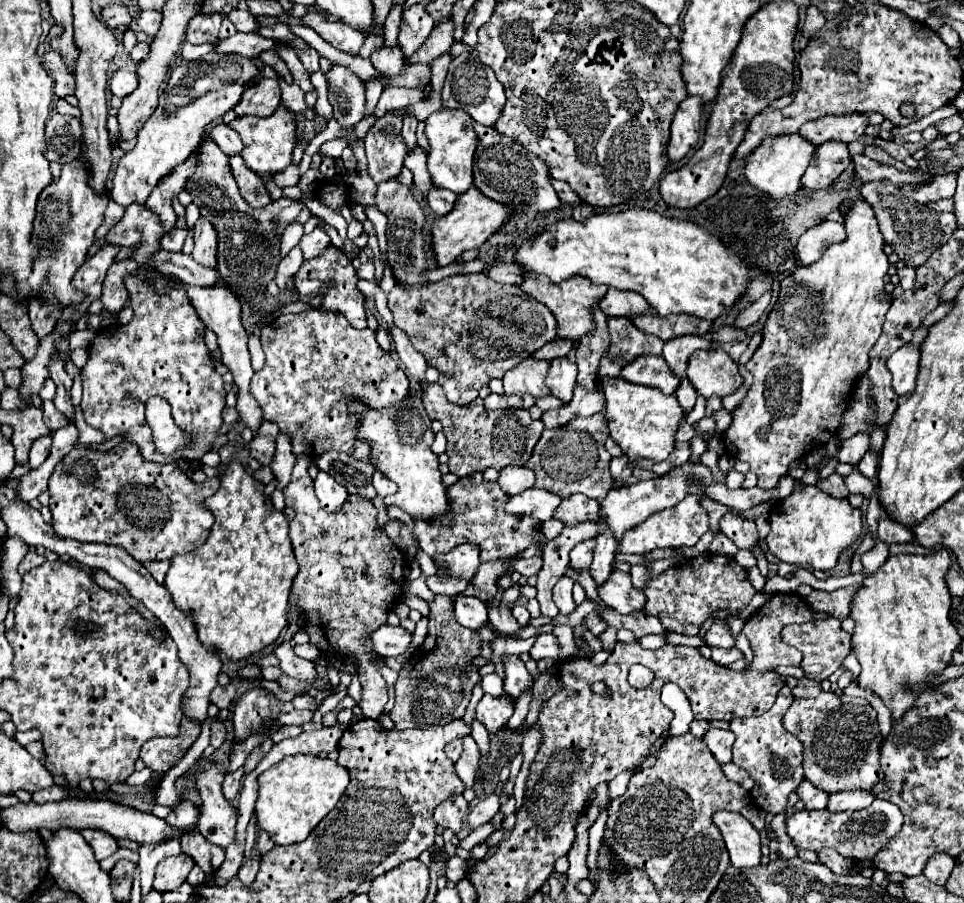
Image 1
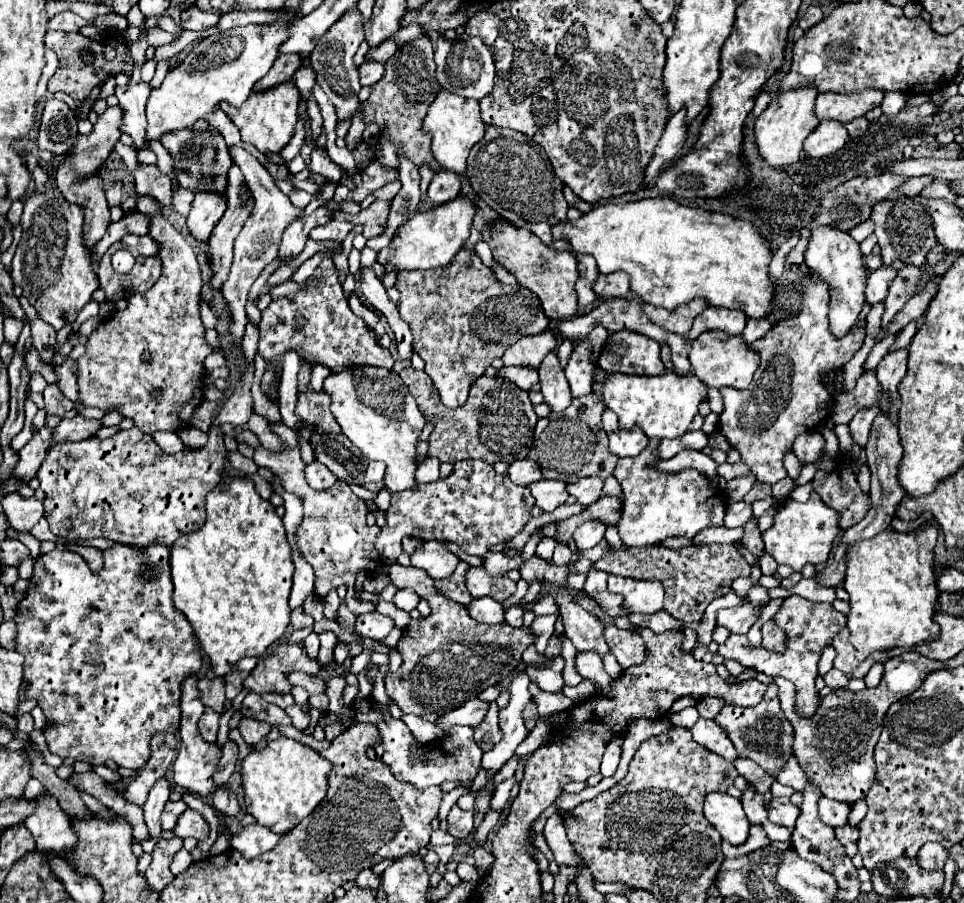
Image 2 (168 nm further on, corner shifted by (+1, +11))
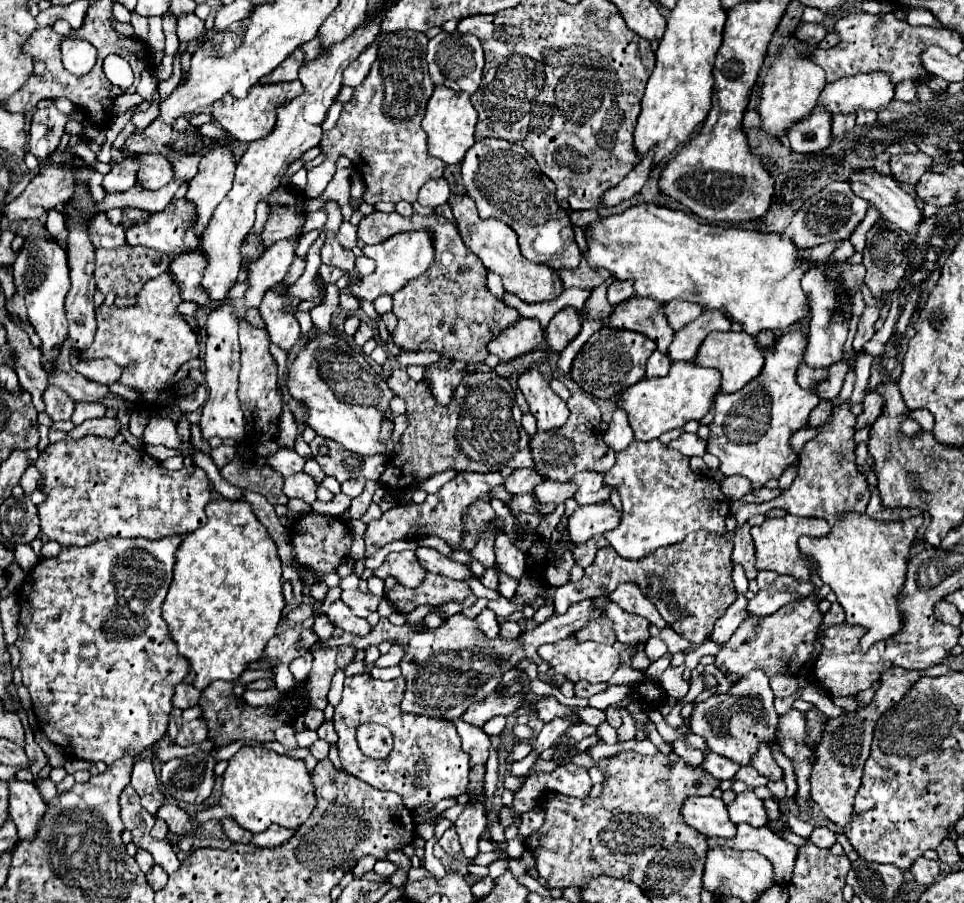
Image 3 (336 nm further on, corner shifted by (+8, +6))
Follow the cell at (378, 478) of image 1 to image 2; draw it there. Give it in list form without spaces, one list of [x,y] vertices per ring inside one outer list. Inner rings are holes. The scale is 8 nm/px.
[[[369,462],[367,472],[365,472],[365,482],[381,482],[385,474],[383,462]]]

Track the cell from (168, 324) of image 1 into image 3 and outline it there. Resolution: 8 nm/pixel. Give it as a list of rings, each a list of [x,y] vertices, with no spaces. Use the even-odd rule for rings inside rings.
[[[164,271],[162,275],[144,284],[136,304],[122,308],[101,305],[95,310],[98,329],[94,341],[88,347],[88,351],[80,355],[80,361],[100,357],[112,359],[124,369],[118,383],[138,391],[140,401],[144,405],[156,405],[160,393],[168,389],[168,383],[178,373],[178,369],[188,359],[198,357],[200,351],[198,337],[194,335],[192,327],[184,321],[184,317],[178,313],[180,303],[180,285],[176,283],[176,279],[172,279],[172,275],[168,275],[168,271]],[[130,361],[136,361],[138,367],[126,369]]]

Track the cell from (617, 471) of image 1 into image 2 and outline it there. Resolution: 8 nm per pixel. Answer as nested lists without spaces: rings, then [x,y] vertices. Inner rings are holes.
[[[637,426],[631,430],[613,430],[609,434],[609,448],[617,456],[637,456],[647,446],[647,436]]]

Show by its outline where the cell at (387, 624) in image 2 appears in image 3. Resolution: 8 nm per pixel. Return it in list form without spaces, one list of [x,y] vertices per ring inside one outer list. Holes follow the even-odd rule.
[[[336,601],[334,605],[330,605],[330,609],[326,611],[326,615],[334,623],[334,627],[338,627],[338,629],[342,629],[346,633],[364,637],[364,635],[368,635],[372,631],[372,627],[368,625],[368,621],[352,615],[352,611],[348,609],[348,605],[344,605],[342,601]]]

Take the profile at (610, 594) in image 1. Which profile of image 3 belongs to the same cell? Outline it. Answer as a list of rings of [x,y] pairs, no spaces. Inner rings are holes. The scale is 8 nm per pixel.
[[[626,583],[620,585],[616,591],[612,591],[608,595],[614,603],[618,603],[624,611],[628,613],[636,613],[646,617],[650,623],[654,623],[656,627],[664,627],[666,621],[662,619],[662,615],[656,611],[654,603],[640,591],[640,587],[636,587],[636,583]]]

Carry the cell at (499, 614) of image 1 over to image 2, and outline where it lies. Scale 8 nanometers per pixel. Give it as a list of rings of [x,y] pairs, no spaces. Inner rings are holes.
[[[471,566],[467,570],[467,588],[471,592],[471,596],[491,596],[497,602],[503,602],[507,596],[511,596],[515,592],[515,582],[505,578],[505,576],[493,576],[487,574],[485,568],[475,568]]]

